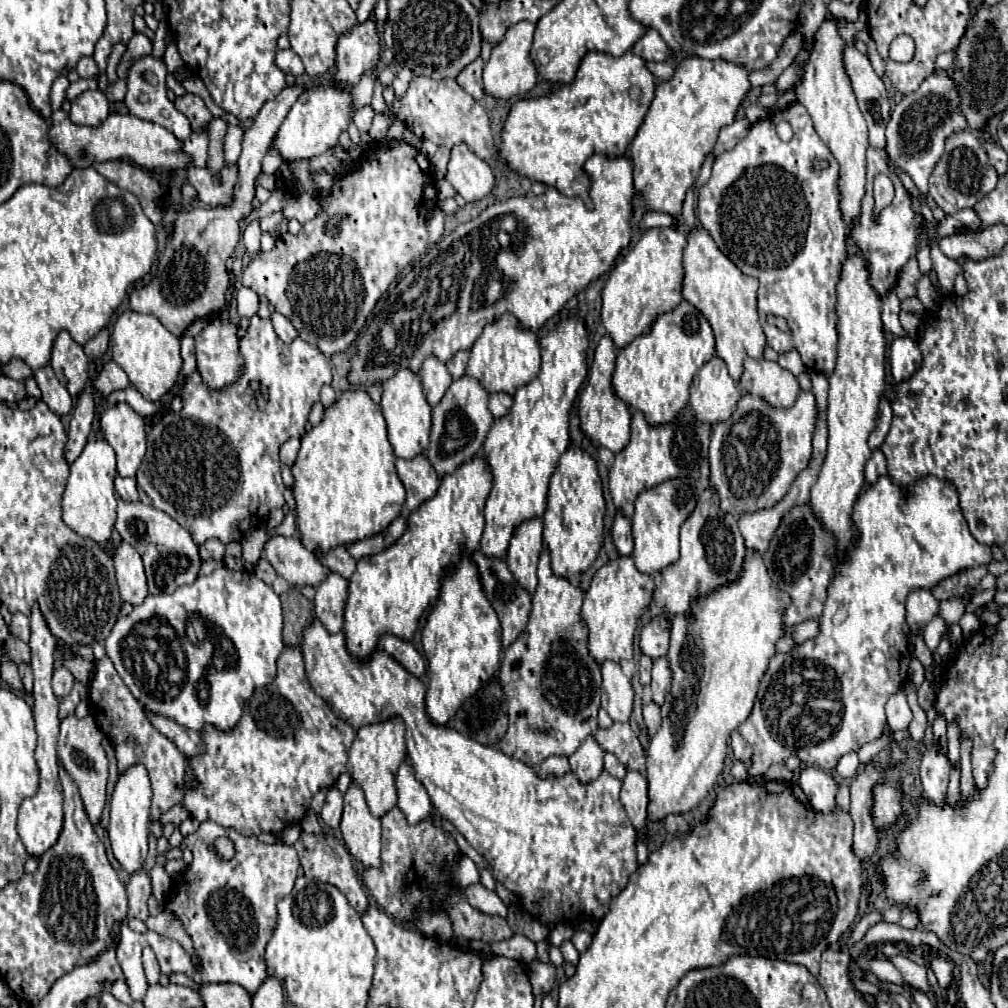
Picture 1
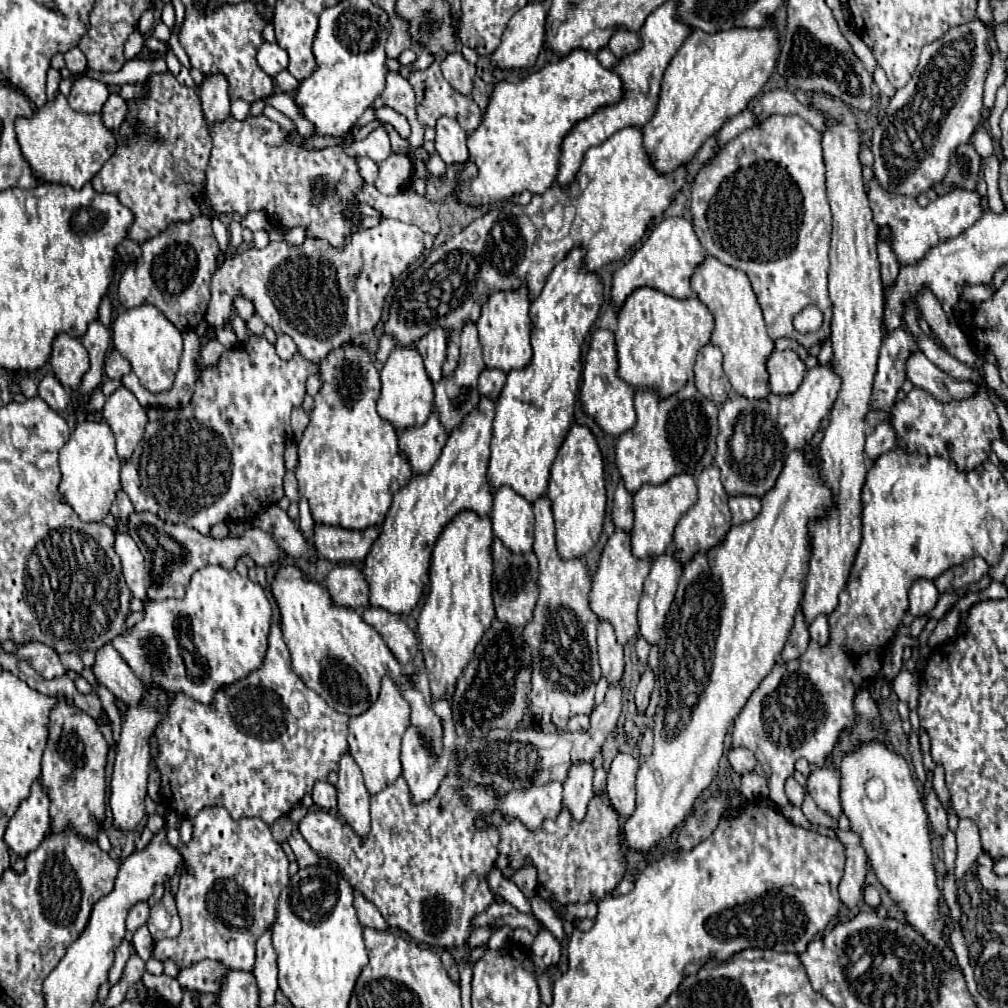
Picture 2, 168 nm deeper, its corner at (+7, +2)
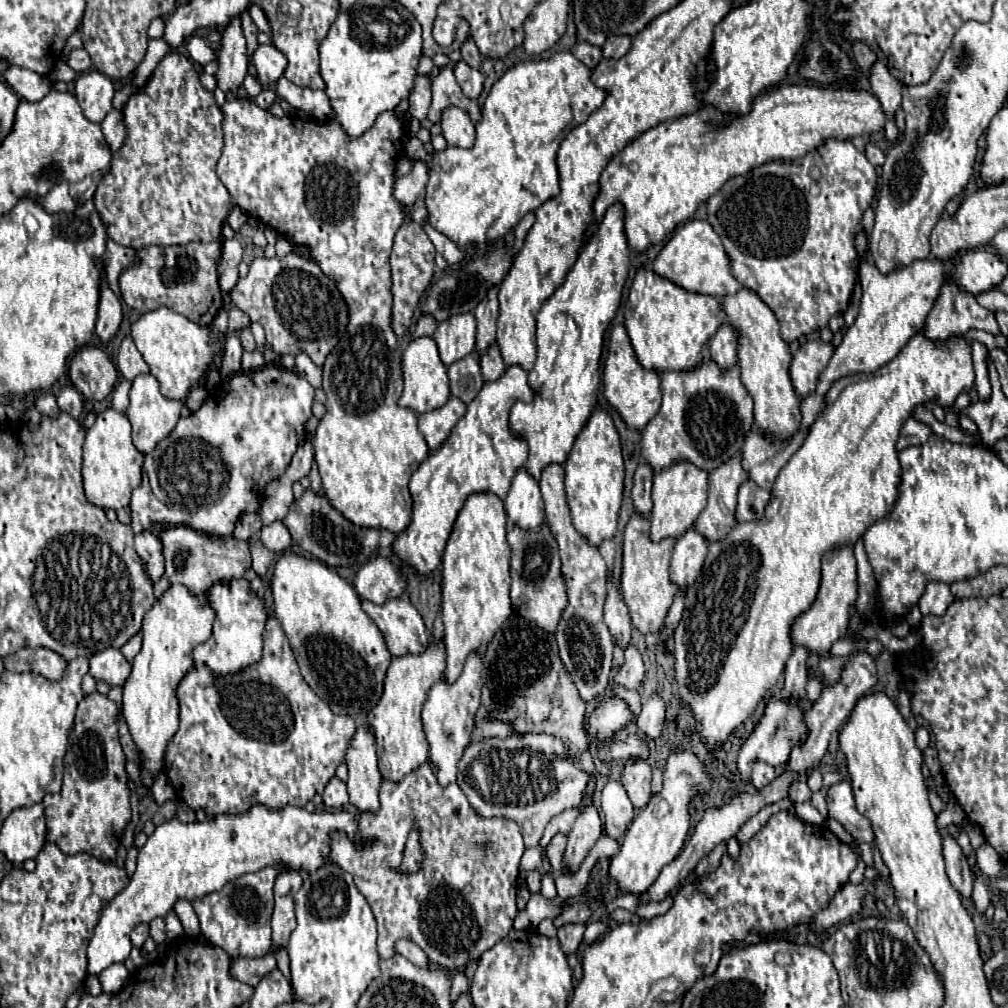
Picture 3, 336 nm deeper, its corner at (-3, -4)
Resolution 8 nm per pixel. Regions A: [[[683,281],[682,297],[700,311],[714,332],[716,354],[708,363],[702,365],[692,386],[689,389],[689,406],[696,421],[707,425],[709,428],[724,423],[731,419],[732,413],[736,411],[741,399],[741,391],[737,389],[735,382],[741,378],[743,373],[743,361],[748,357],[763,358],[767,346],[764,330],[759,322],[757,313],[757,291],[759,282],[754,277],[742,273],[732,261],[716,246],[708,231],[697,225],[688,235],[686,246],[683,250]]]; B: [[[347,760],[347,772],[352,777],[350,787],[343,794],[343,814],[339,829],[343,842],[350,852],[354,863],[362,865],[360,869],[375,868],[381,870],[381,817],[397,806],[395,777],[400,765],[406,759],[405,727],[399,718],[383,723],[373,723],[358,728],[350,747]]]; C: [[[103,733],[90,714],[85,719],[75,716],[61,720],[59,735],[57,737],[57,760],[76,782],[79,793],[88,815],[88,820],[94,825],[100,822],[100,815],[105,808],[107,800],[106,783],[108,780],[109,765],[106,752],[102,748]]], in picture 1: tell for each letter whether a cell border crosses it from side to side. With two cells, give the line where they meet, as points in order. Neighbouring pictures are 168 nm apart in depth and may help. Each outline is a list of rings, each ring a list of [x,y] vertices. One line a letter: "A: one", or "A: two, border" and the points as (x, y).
A: two, border (715, 356), (717, 355), (723, 360), (729, 376), (734, 382)
B: two, border (353, 781), (363, 792), (365, 803), (370, 813), (380, 818)
C: one

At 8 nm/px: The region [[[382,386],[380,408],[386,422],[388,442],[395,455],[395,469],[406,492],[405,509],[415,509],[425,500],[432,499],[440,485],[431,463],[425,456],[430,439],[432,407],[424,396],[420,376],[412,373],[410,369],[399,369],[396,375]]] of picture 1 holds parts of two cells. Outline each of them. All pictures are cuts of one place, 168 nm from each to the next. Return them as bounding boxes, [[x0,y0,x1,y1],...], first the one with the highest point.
[[380,368,432,460],[395,454,440,510]]

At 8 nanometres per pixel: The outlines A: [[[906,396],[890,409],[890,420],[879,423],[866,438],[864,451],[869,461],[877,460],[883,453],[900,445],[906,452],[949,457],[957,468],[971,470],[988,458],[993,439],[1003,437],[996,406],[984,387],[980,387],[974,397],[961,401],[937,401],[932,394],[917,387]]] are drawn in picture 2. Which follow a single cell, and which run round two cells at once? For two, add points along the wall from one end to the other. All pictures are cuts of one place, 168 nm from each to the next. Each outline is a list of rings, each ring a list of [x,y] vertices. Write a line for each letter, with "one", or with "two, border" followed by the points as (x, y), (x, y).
A: two, border (890, 420), (889, 422), (897, 434), (897, 442), (899, 444)

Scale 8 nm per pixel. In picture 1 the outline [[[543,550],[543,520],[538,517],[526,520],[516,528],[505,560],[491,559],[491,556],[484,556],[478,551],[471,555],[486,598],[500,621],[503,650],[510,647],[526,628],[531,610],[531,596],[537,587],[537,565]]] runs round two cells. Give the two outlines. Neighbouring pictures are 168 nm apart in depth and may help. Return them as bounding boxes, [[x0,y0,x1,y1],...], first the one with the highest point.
[[505,517,543,595],[471,551,531,650]]

